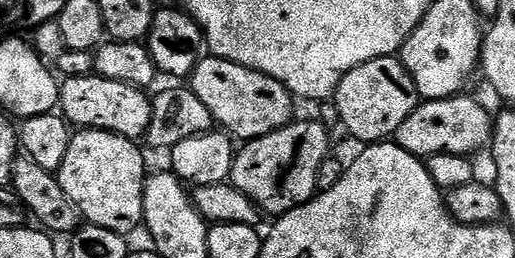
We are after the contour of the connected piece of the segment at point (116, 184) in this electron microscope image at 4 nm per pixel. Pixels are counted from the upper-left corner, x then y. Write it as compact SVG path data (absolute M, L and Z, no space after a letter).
M81 129L73 133L70 148L66 148L66 158L62 160L58 177L62 184L62 192L70 196L76 205L76 211L85 223L106 228L110 232L118 232L125 236L131 235L131 230L140 230L144 220L144 154L137 143L131 138L123 138L105 130Z

